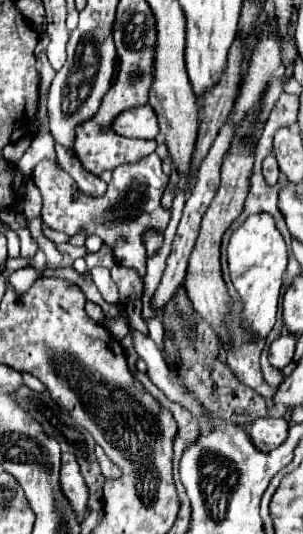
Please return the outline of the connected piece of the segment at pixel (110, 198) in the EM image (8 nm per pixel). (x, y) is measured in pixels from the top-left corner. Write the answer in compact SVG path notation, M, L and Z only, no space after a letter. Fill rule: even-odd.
M156 153L140 159L138 163L128 163L128 165L116 167L104 197L80 195L80 199L72 203L72 193L78 189L74 179L50 161L38 163L32 171L32 179L44 199L42 221L50 229L64 231L66 235L76 235L80 231L80 227L84 227L86 235L96 233L98 237L102 237L104 243L114 245L114 254L118 263L134 267L140 277L146 275L148 256L146 247L142 243L142 235L150 227L164 231L168 225L168 219L170 219L170 211L162 209L162 205L160 205L160 197L168 185L168 175L164 175L162 161ZM120 237L124 237L124 241L118 241Z

